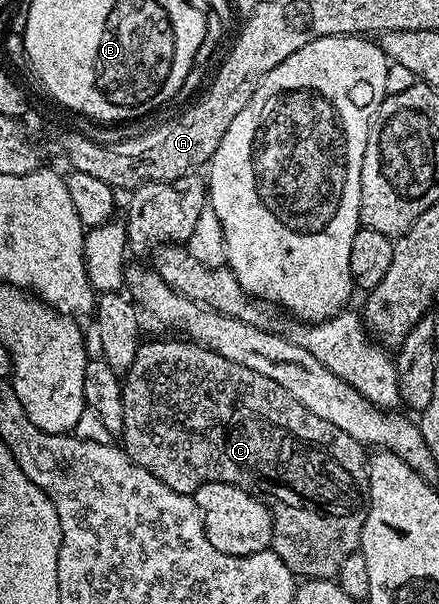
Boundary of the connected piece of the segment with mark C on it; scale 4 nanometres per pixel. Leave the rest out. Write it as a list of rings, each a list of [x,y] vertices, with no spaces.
[[[144,341],[135,351],[133,364],[125,371],[125,377],[122,379],[125,424],[121,435],[121,449],[138,466],[151,470],[153,476],[157,476],[157,480],[161,480],[161,484],[165,484],[182,494],[188,493],[189,490],[187,478],[228,482],[249,491],[254,498],[258,498],[269,508],[273,520],[270,549],[289,567],[292,574],[303,580],[334,579],[341,568],[341,560],[345,560],[345,556],[354,554],[359,550],[361,532],[367,519],[369,499],[366,492],[369,458],[365,453],[363,443],[353,440],[353,436],[349,436],[349,432],[341,432],[341,428],[337,428],[337,424],[329,424],[329,420],[321,420],[321,416],[309,412],[309,408],[305,408],[305,404],[301,404],[301,400],[297,400],[289,392],[285,392],[285,388],[281,388],[281,384],[277,384],[277,380],[269,380],[269,376],[261,376],[261,372],[253,372],[253,368],[245,368],[245,364],[233,364],[233,360],[225,360],[225,356],[221,356],[215,350],[208,350],[206,346],[200,346],[198,342],[182,341]]]

